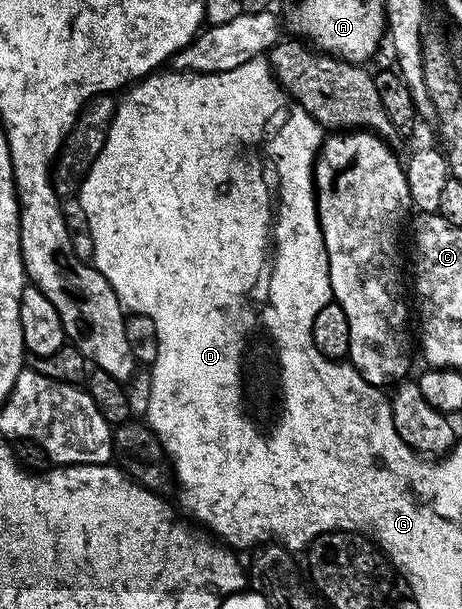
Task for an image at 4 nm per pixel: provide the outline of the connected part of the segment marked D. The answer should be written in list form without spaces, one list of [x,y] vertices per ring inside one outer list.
[[[264,56],[256,57],[247,63],[243,63],[243,67],[235,67],[235,71],[223,71],[222,73],[165,72],[154,72],[152,75],[143,77],[140,81],[130,84],[124,90],[123,96],[125,98],[122,101],[118,100],[113,110],[113,120],[109,122],[109,130],[107,131],[107,139],[103,143],[103,151],[99,151],[99,159],[95,159],[91,171],[85,176],[85,180],[81,182],[79,190],[79,200],[83,211],[87,215],[87,223],[89,224],[91,239],[93,240],[93,256],[91,258],[93,268],[101,272],[103,279],[107,279],[107,283],[111,283],[111,287],[119,299],[122,310],[128,311],[130,314],[141,313],[143,316],[149,316],[155,323],[155,331],[157,332],[157,357],[151,364],[153,374],[149,377],[149,402],[145,405],[146,419],[144,418],[144,420],[147,422],[153,436],[161,444],[164,456],[168,460],[169,457],[173,460],[171,469],[175,474],[175,481],[178,481],[185,488],[181,493],[182,503],[203,524],[210,525],[222,537],[218,538],[226,546],[237,547],[233,545],[249,545],[252,541],[259,540],[260,537],[269,537],[265,539],[272,539],[274,542],[289,547],[292,546],[293,533],[306,533],[306,538],[312,539],[321,533],[331,533],[340,530],[342,527],[352,526],[353,513],[349,511],[345,513],[345,504],[349,501],[348,485],[353,484],[353,489],[357,493],[368,494],[372,490],[373,472],[371,471],[371,463],[373,462],[373,452],[371,452],[371,447],[373,444],[367,434],[372,425],[378,429],[384,421],[390,420],[391,401],[386,394],[385,397],[381,394],[384,392],[378,386],[369,385],[367,382],[361,380],[359,373],[353,371],[350,366],[347,366],[344,360],[332,361],[329,357],[324,357],[311,339],[311,327],[315,323],[315,315],[319,315],[319,311],[323,311],[323,307],[327,307],[331,303],[333,296],[331,279],[329,278],[327,251],[325,250],[323,235],[319,227],[319,219],[317,218],[317,190],[313,184],[313,166],[317,163],[317,155],[321,152],[323,144],[321,124],[311,115],[307,115],[307,111],[303,111],[303,107],[297,104],[289,96],[288,92],[278,84],[275,80],[275,74]]]

